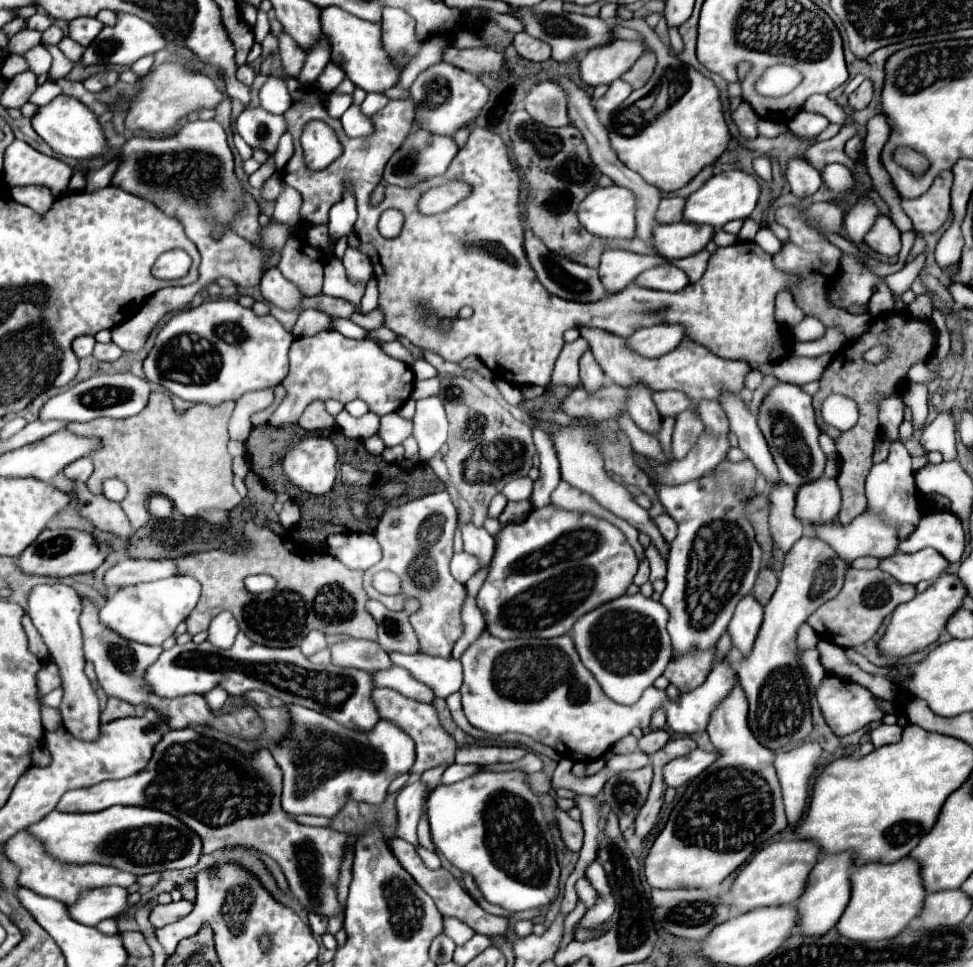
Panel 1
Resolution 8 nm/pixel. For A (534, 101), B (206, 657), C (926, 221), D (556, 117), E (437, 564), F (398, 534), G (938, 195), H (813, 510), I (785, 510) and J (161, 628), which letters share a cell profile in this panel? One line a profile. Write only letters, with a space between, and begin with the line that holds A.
A D
B
C G
E F
H
I
J

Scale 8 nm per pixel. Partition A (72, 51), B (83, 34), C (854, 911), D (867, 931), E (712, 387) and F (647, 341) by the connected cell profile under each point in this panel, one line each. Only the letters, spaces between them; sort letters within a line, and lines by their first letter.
A
B
C D
E
F

